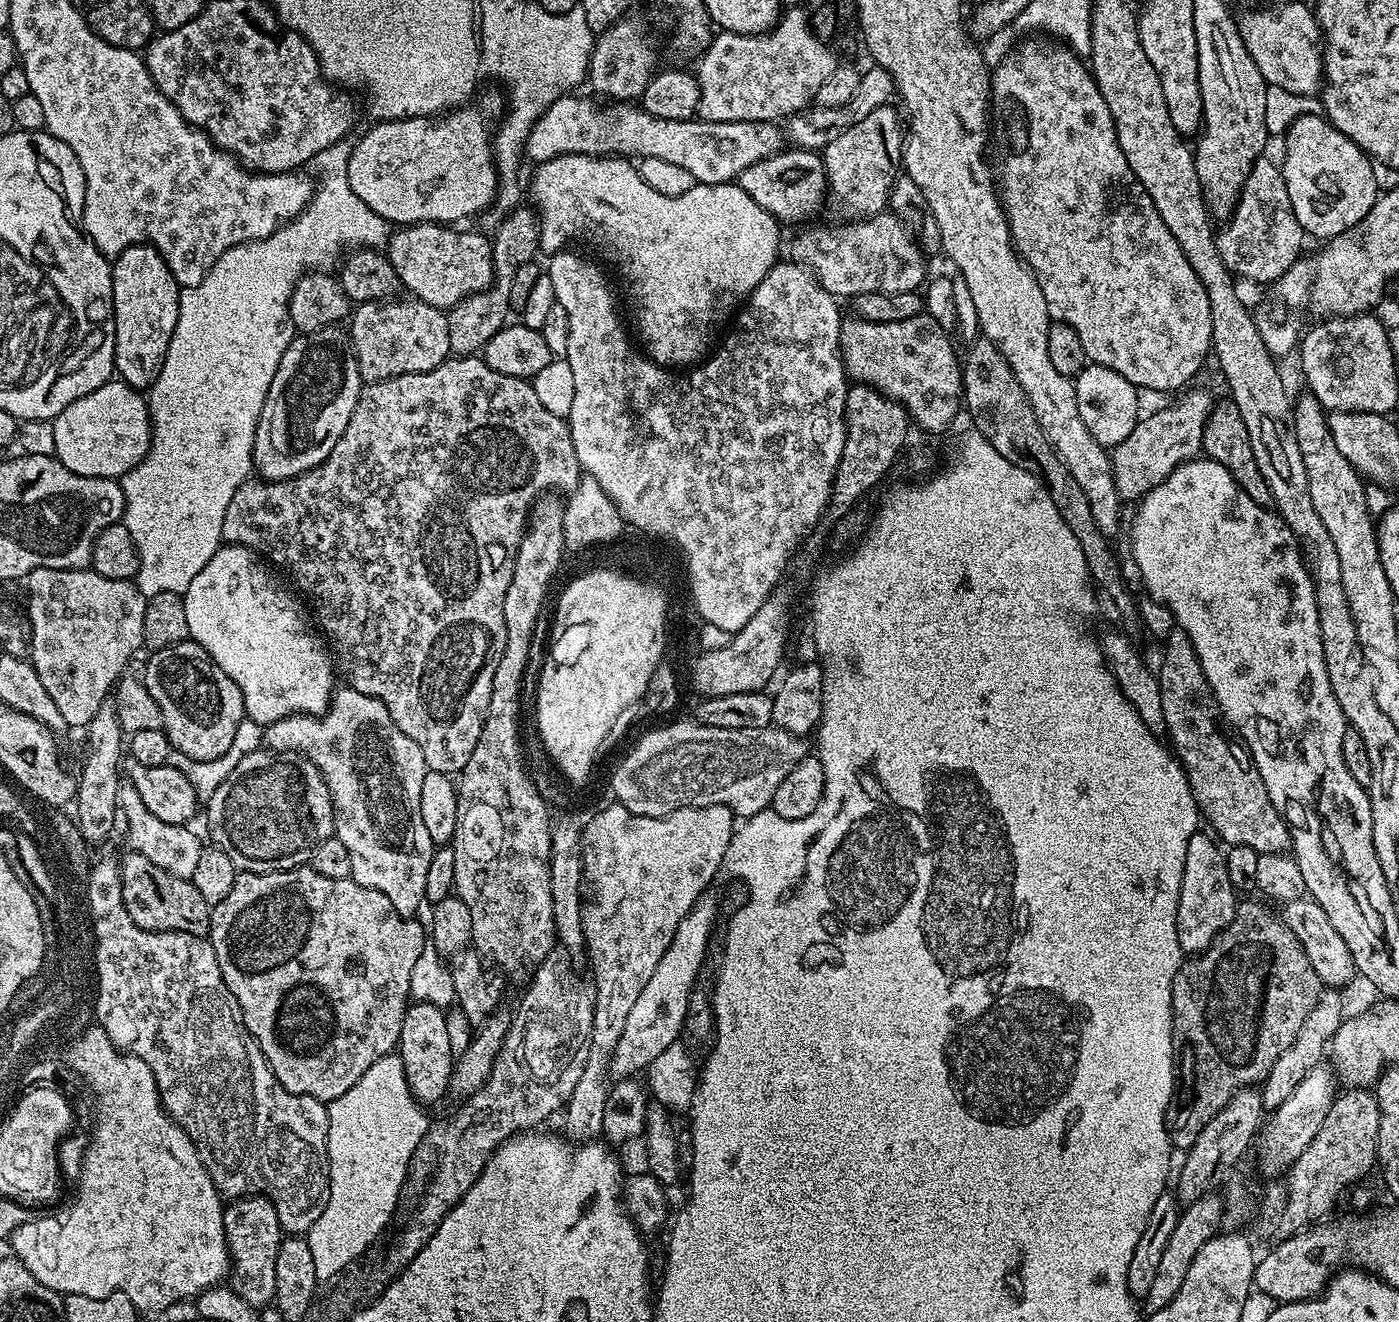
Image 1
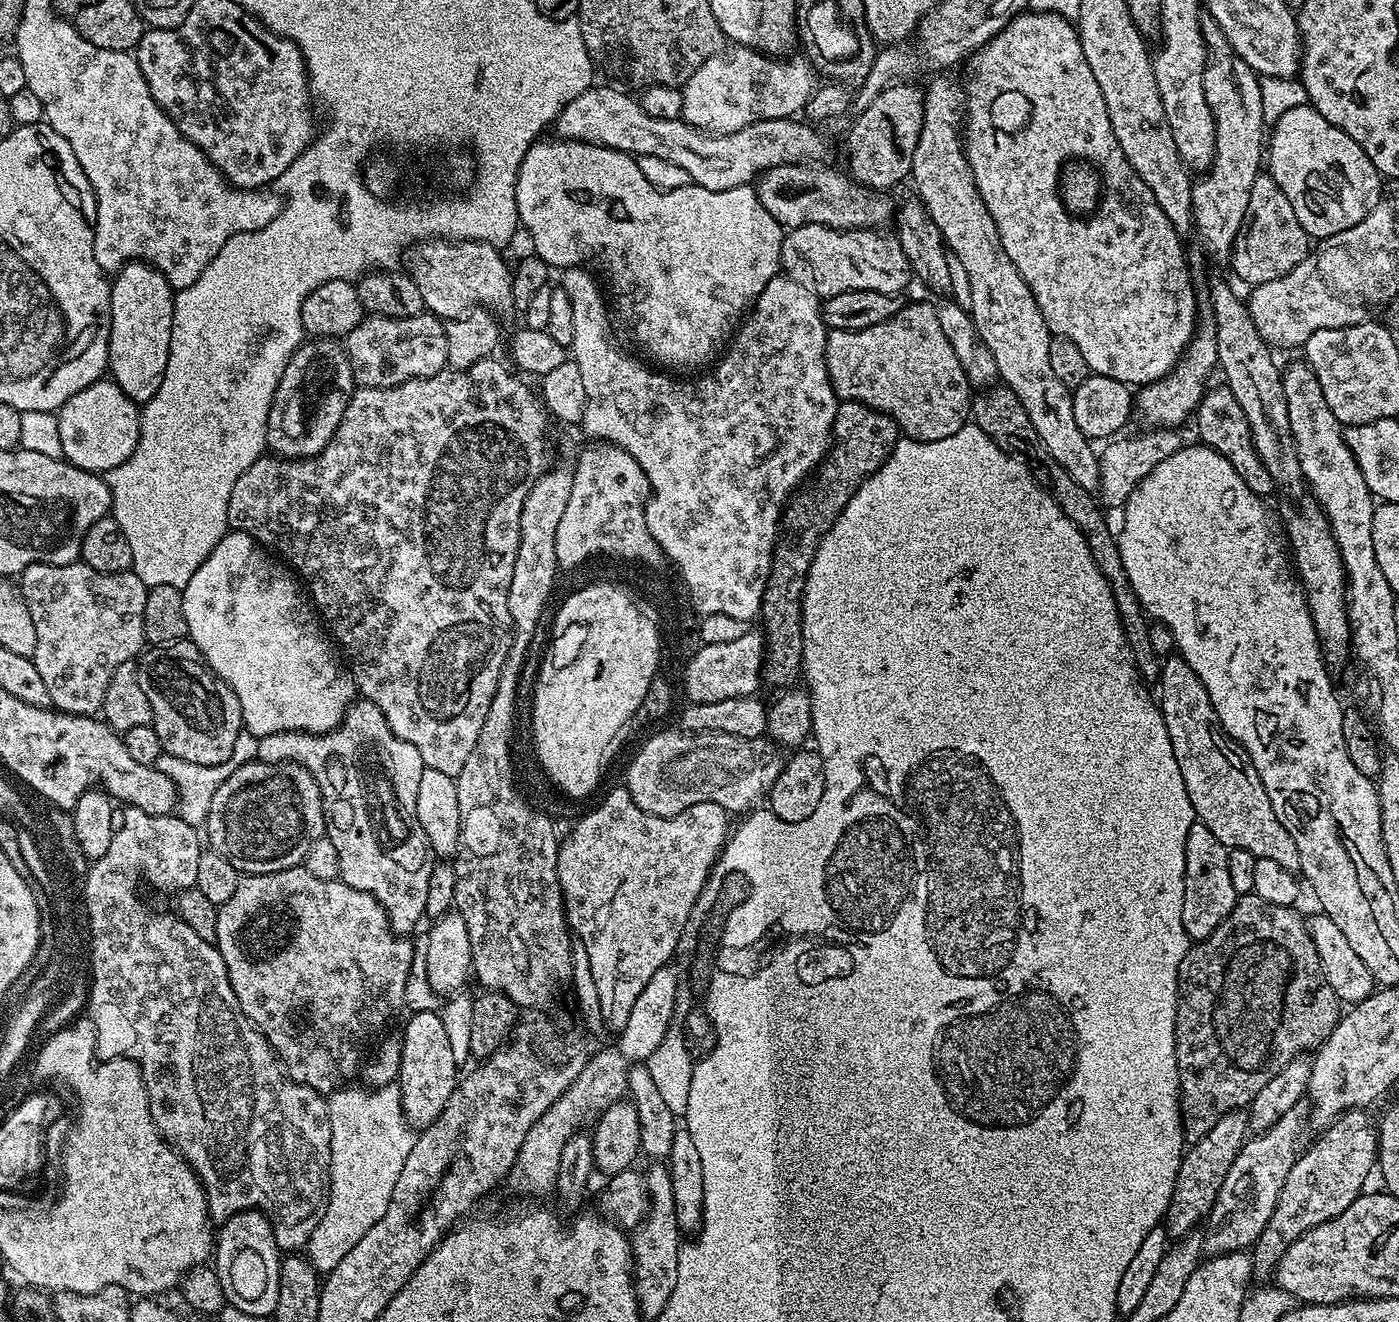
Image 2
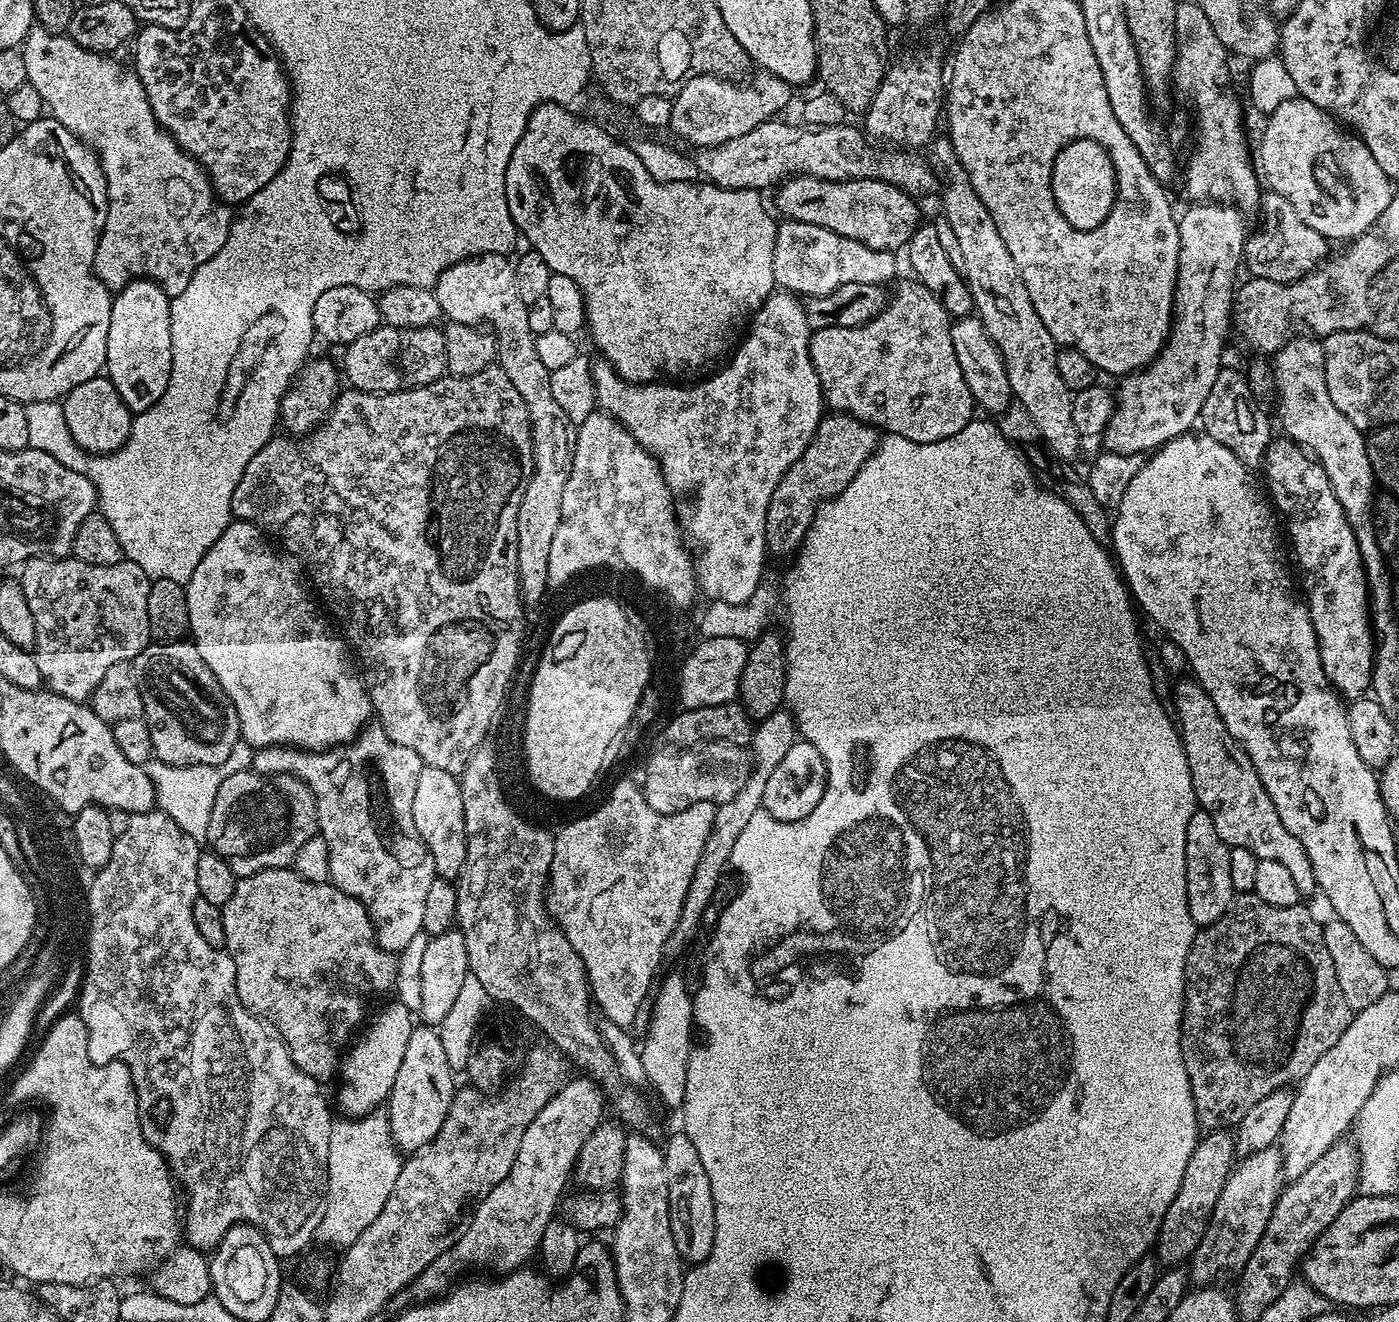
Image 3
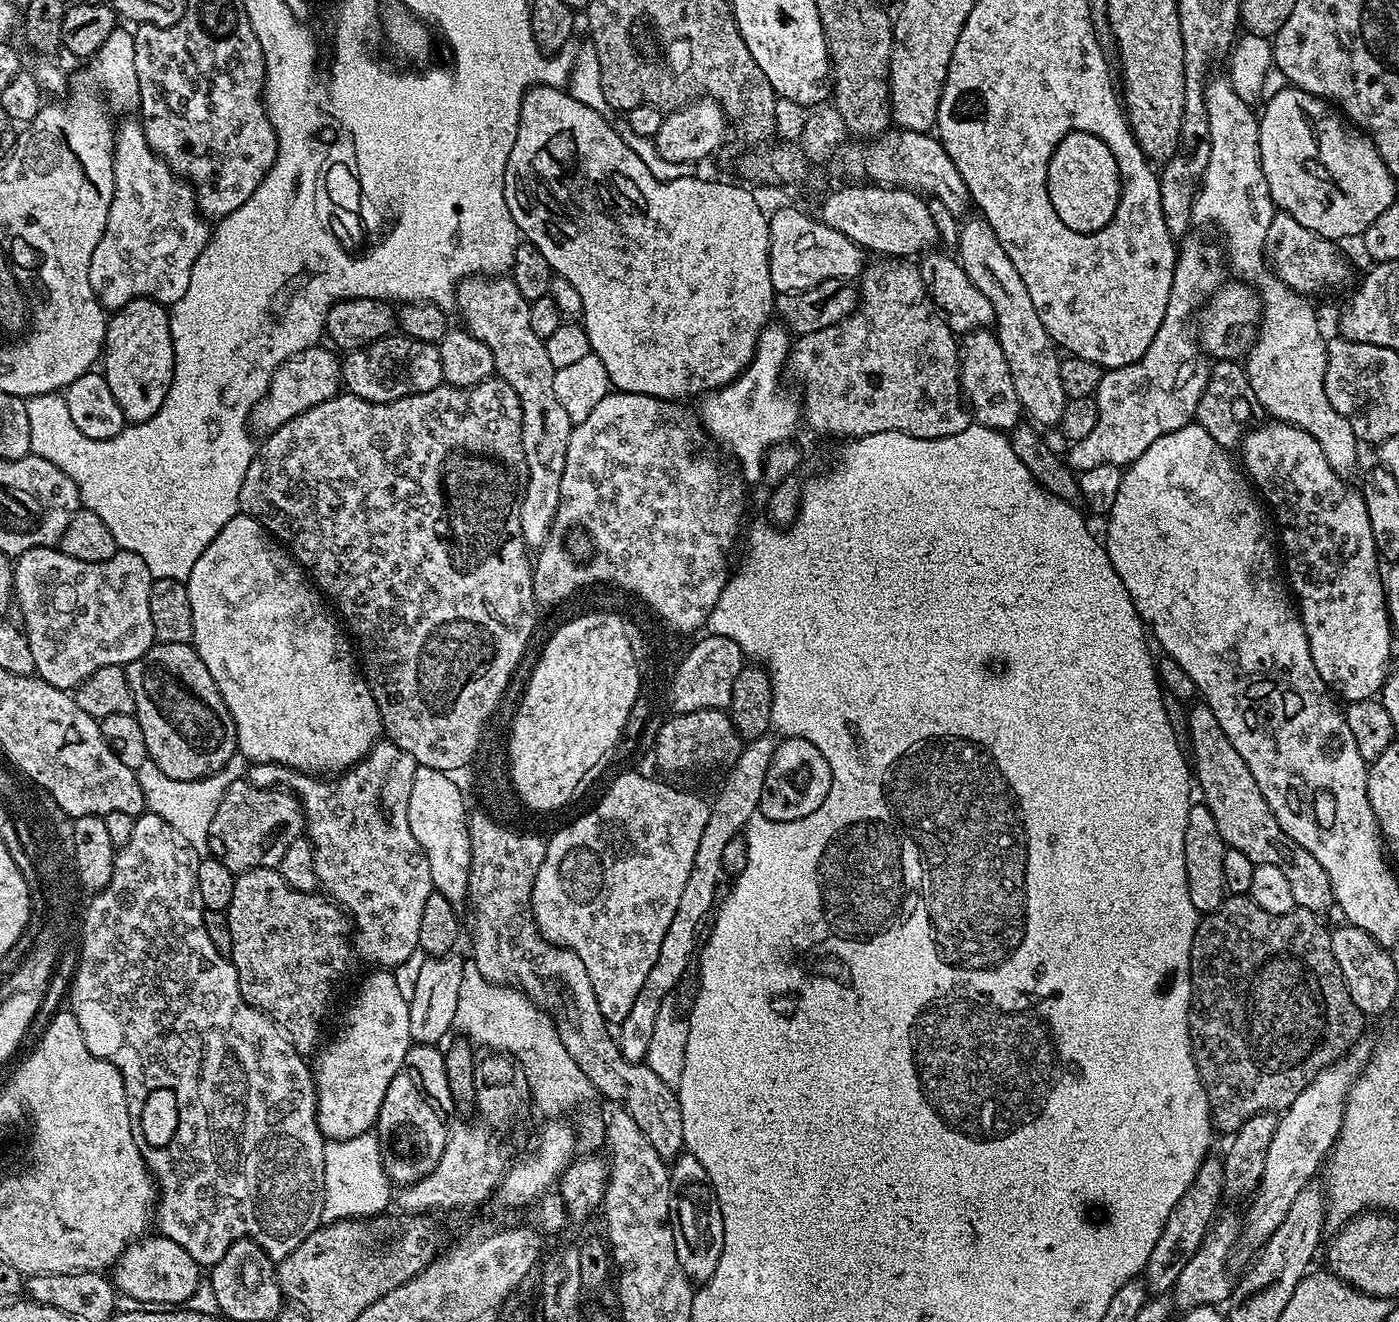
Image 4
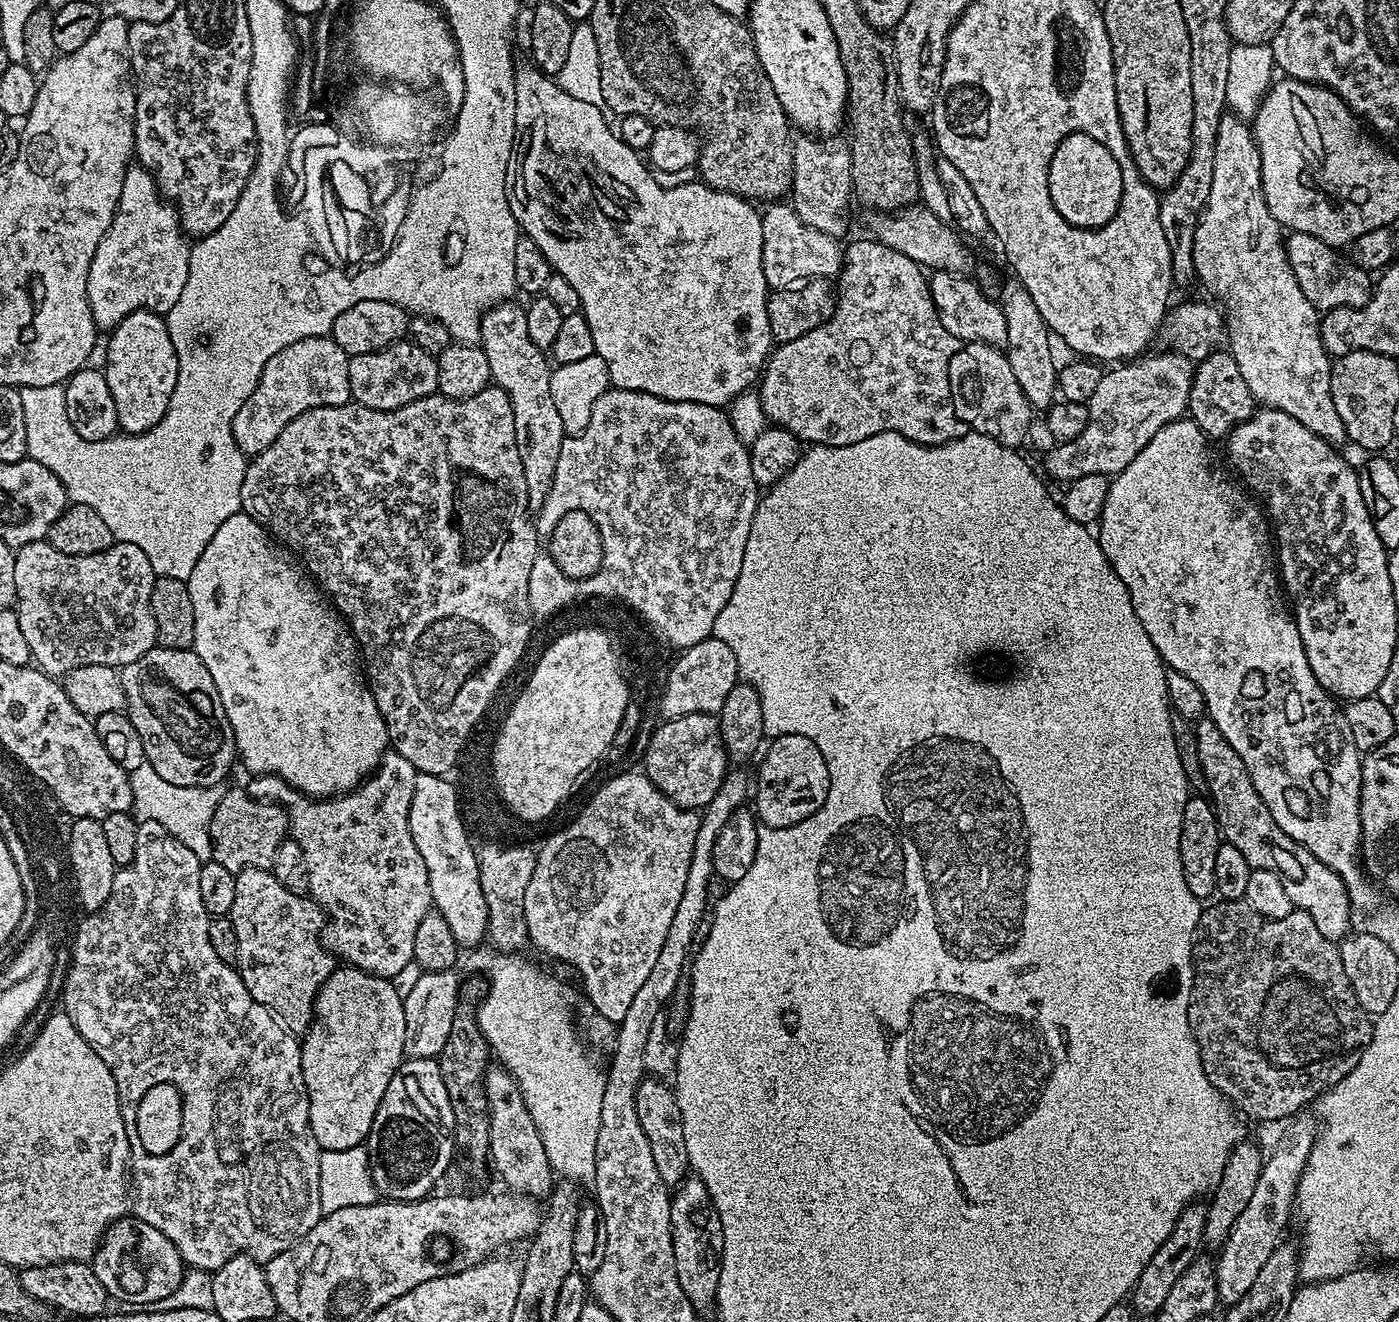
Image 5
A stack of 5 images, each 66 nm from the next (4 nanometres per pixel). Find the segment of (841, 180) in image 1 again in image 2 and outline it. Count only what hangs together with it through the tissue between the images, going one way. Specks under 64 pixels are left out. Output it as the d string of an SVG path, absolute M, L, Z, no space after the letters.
M897 82L878 94L866 110L859 113L855 118L856 125L852 128L852 133L848 136L848 168L851 179L855 183L863 184L865 188L875 188L877 190L892 190L892 187L900 179L909 175L912 167L912 157L909 155L918 140L918 134L922 130L924 121L924 102L921 89L916 89L912 82Z

